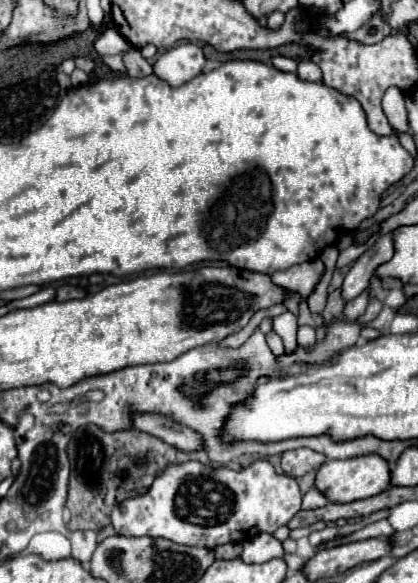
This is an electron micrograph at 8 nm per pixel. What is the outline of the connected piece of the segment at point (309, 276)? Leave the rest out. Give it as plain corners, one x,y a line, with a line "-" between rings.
315,259
313,263
307,261
307,263
301,263
301,265
295,265
283,273
279,273
279,285
283,285
285,289
291,289
291,291
297,291
301,293
303,297
307,297
313,287
317,285
317,281
321,279
325,271
325,265
321,259

